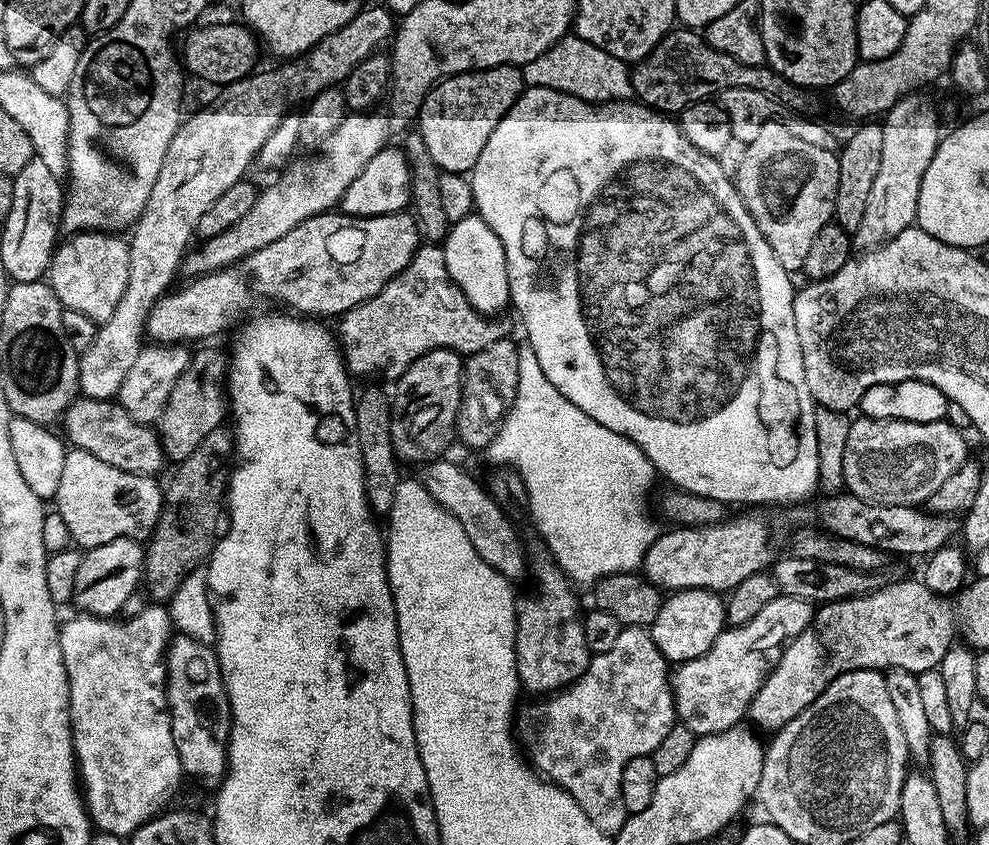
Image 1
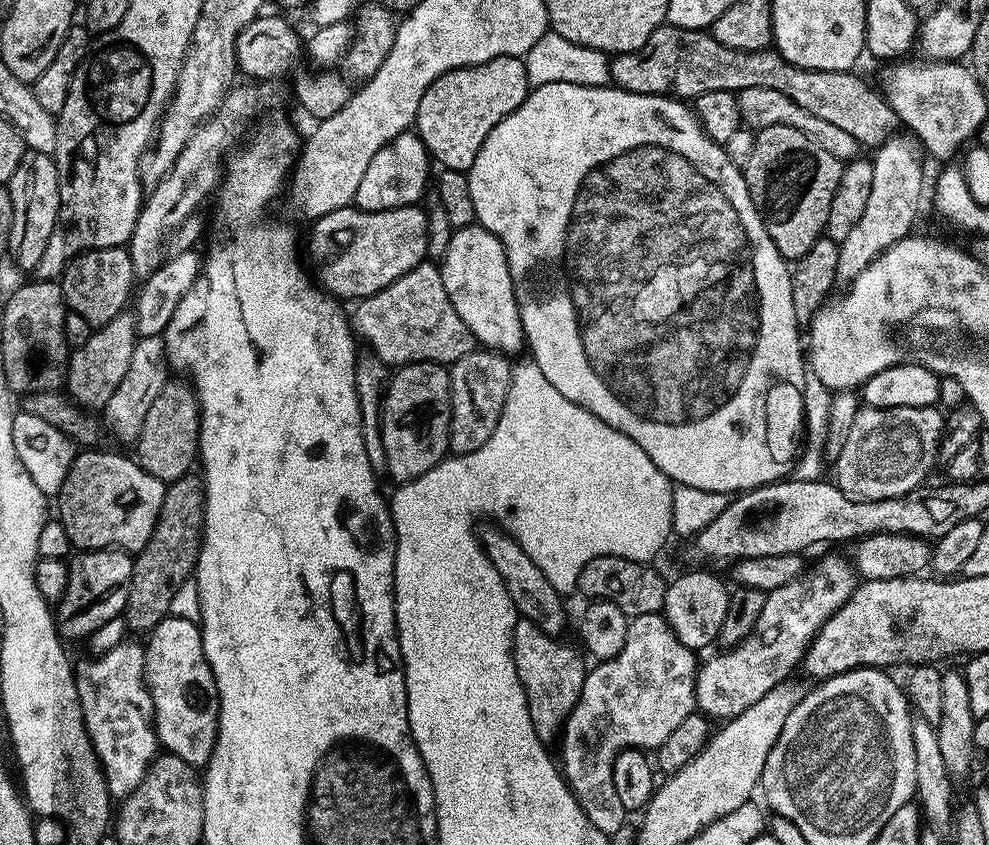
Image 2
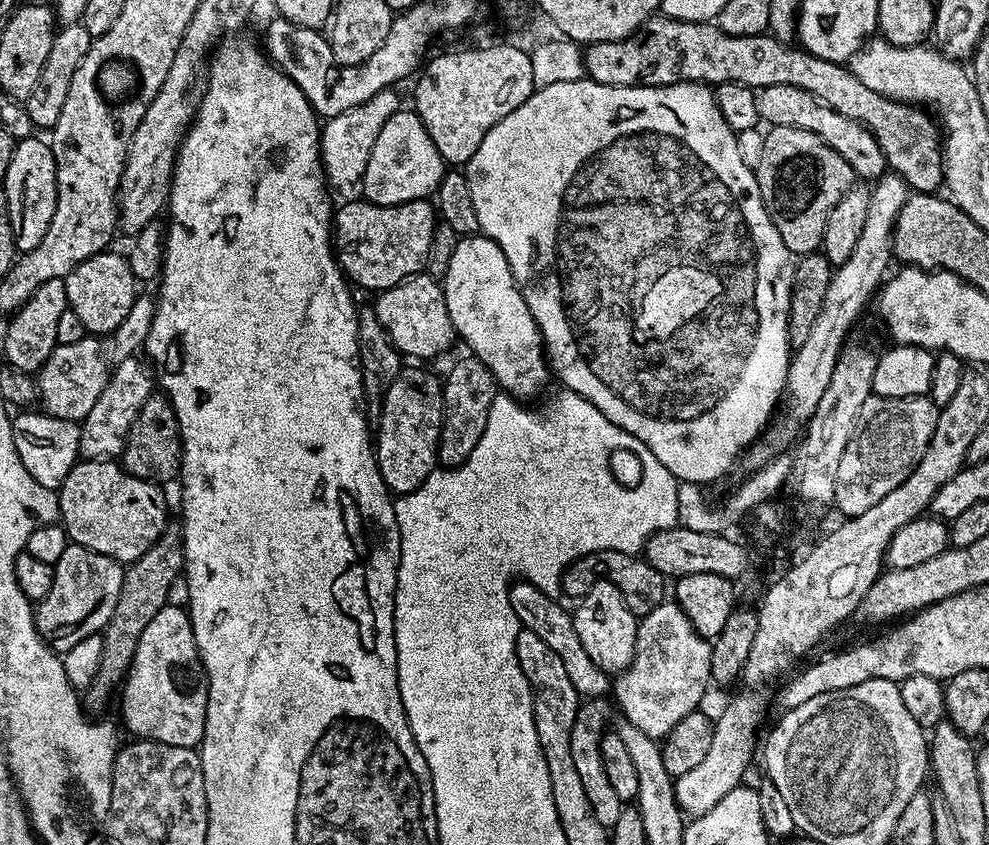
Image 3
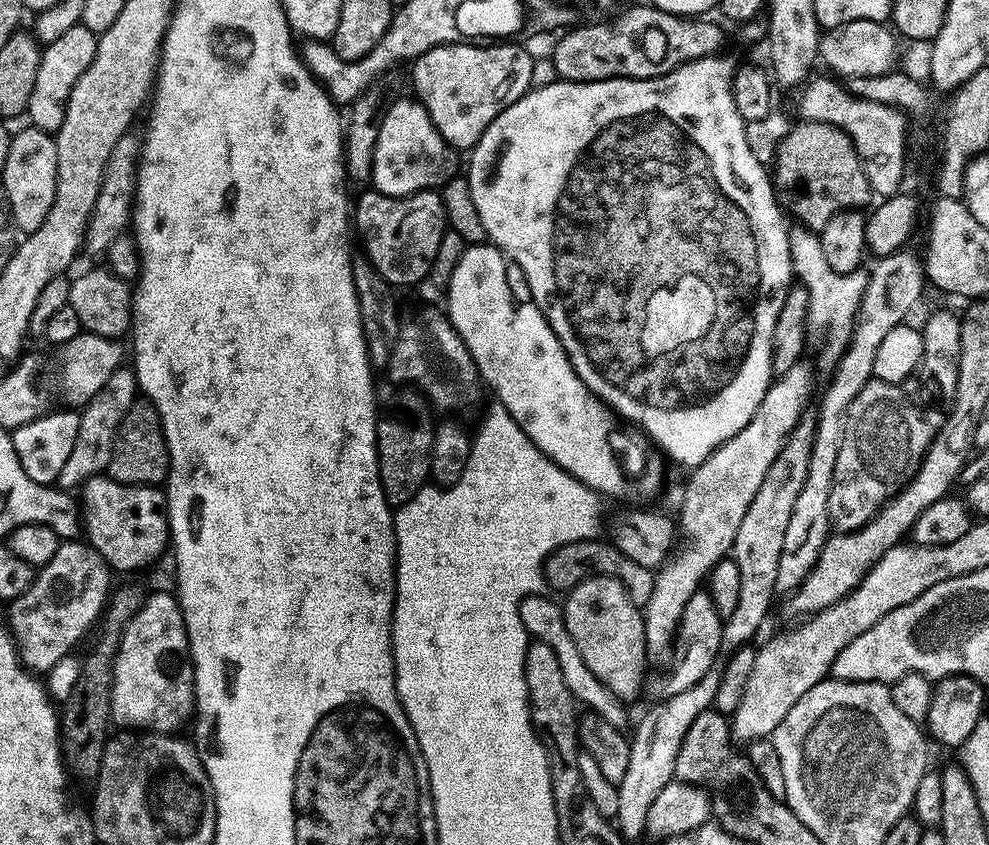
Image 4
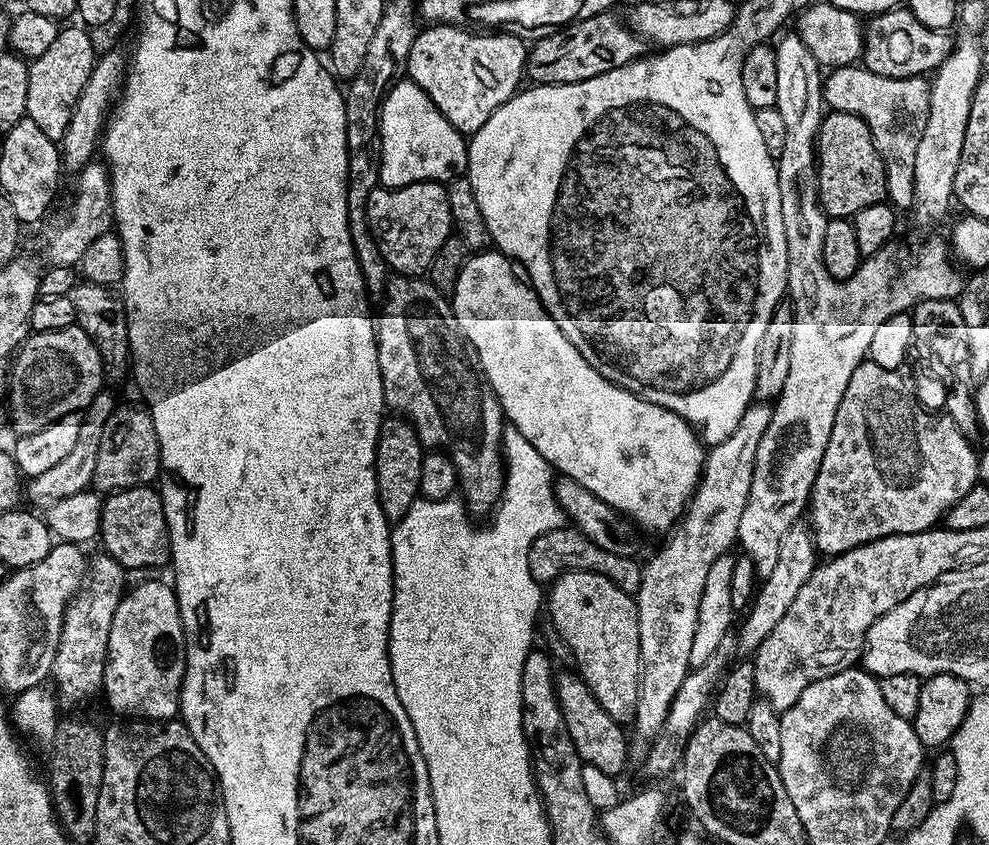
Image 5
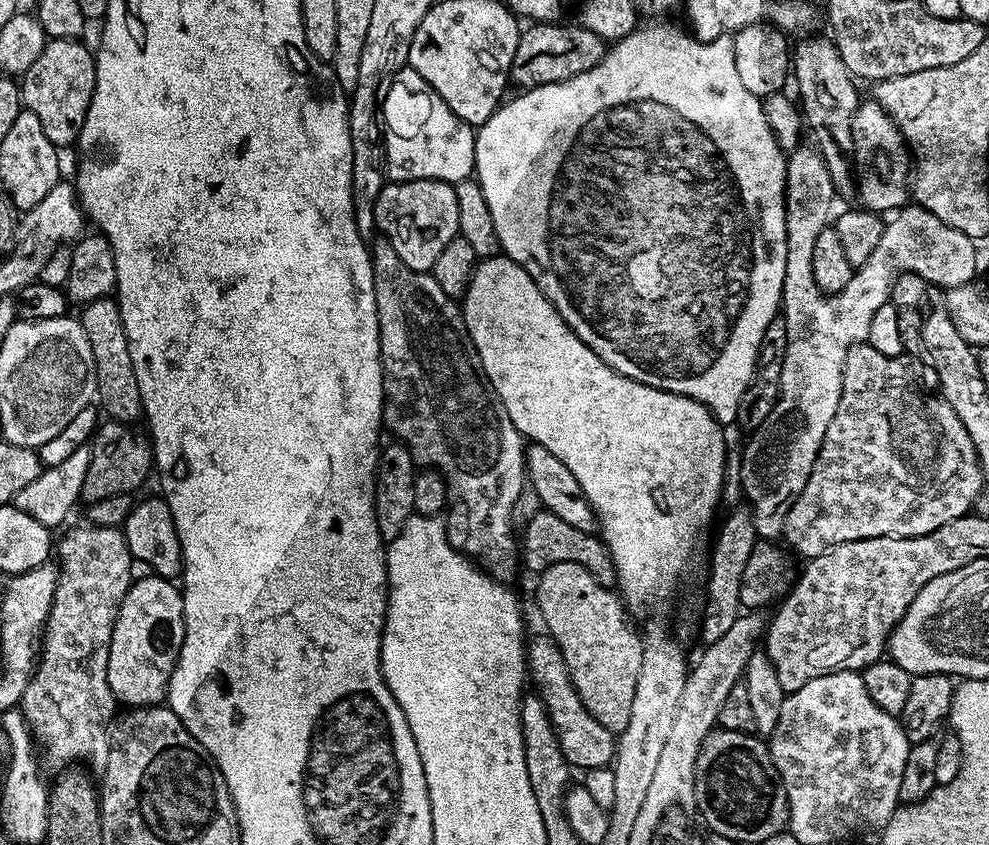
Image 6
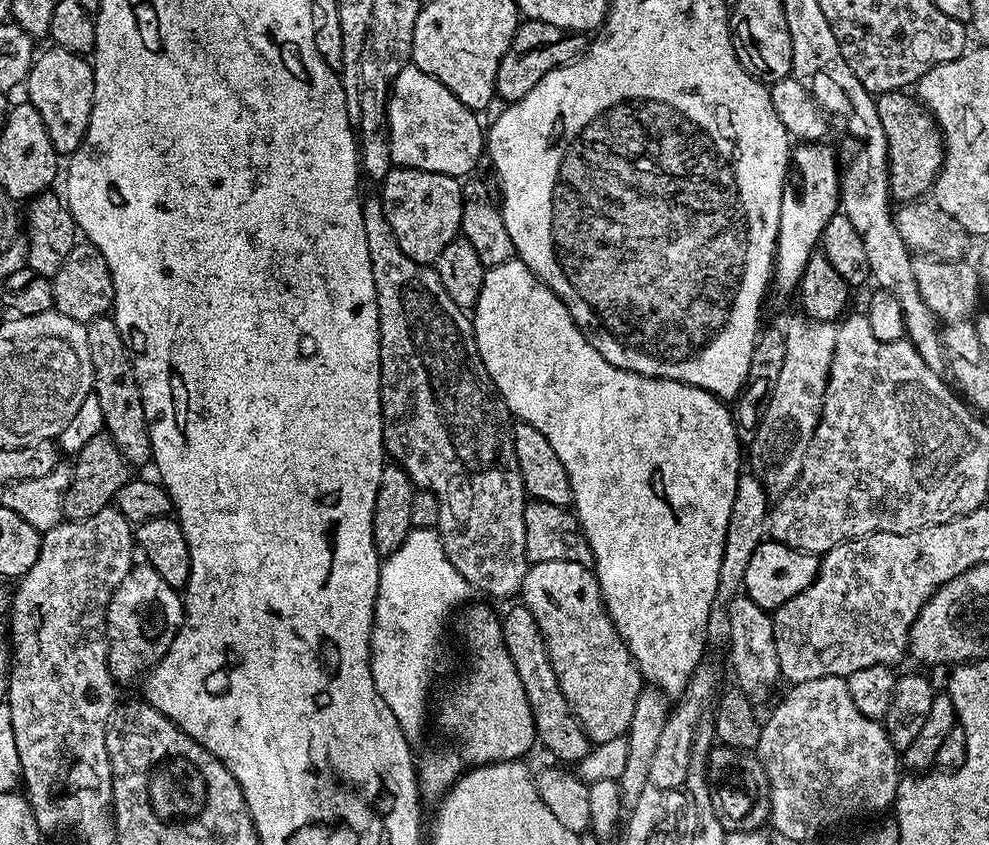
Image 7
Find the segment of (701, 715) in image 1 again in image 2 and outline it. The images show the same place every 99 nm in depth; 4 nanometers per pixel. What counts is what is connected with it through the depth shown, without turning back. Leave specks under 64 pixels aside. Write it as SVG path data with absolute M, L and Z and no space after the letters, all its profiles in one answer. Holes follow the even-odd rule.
M847 555L824 556L816 565L809 567L794 582L786 582L786 586L778 586L778 590L767 593L764 597L762 614L758 614L758 622L754 630L733 648L717 651L717 656L712 656L708 661L701 663L696 669L696 707L703 715L716 722L733 720L742 710L754 706L758 698L770 694L774 686L785 683L788 676L795 668L801 667L804 655L808 653L808 647L812 645L812 639L818 634L818 630L836 611L845 604L854 594L858 577L852 561Z

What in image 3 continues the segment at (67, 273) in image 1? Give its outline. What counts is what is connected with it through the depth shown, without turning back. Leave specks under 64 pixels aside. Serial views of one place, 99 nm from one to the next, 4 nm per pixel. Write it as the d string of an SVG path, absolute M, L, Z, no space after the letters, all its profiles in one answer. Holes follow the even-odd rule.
M105 250L86 258L86 262L74 266L74 270L70 270L70 274L64 277L68 307L74 310L74 314L78 314L78 319L82 321L85 333L97 338L107 337L116 332L118 326L122 326L122 322L126 322L126 314L130 314L138 295L138 289L136 289L138 282L130 270L127 255L120 253L119 256L118 253L112 251Z

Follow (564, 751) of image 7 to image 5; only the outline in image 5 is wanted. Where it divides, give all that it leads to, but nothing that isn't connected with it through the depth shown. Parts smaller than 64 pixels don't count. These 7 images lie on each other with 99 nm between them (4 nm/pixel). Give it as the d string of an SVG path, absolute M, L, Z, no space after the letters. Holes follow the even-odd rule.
M575 671L555 673L558 706L562 710L562 718L566 718L566 730L570 730L570 742L574 742L574 750L578 750L585 764L602 770L602 774L613 778L628 764L628 740L624 737L625 729L598 706L598 698L590 694L590 686Z

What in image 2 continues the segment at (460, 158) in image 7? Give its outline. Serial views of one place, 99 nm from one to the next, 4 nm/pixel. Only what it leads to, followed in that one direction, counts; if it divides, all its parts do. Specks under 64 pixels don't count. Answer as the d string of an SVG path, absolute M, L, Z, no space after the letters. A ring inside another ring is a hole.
M412 130L398 134L398 138L382 146L382 150L378 150L374 158L370 158L370 166L366 166L366 174L358 186L358 194L354 201L355 207L364 212L377 212L387 208L419 205L430 188L428 171L431 168L434 168L433 161L428 155L427 146L420 140L419 135Z

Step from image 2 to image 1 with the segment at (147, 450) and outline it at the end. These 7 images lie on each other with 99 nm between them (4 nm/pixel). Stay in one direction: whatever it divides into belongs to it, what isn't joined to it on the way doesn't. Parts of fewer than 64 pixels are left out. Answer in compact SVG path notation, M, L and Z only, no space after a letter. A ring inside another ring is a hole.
M200 346L192 352L192 361L186 370L174 382L174 390L170 390L170 398L166 398L166 406L156 421L154 428L160 437L160 445L164 448L165 457L169 461L179 462L186 459L214 429L221 427L226 420L226 400L222 395L222 381L226 376L226 356L212 346Z

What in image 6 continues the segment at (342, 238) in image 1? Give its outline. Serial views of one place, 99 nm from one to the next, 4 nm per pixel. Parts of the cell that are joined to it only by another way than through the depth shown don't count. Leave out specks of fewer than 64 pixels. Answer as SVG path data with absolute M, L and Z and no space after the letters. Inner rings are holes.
M402 180L385 184L376 203L376 227L410 270L431 273L446 242L460 231L455 187L445 180Z

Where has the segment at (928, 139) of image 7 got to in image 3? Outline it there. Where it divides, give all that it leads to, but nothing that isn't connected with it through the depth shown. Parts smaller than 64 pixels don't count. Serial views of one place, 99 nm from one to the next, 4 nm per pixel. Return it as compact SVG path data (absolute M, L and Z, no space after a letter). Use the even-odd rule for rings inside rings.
M777 124L764 132L762 155L754 170L766 214L774 222L782 242L797 257L807 256L821 247L824 239L824 220L838 206L838 198L857 183L856 171L818 134L794 126Z

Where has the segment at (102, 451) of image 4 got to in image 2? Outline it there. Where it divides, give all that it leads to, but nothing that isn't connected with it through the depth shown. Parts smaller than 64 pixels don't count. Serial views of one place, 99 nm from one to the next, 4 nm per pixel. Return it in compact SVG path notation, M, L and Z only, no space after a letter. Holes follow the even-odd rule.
M159 336L139 337L134 346L134 354L130 354L130 367L126 369L126 375L122 377L122 382L118 382L118 390L110 394L110 402L106 402L102 410L102 420L107 431L109 428L122 443L128 446L135 445L138 434L142 430L142 421L146 419L146 413L169 379L170 369L163 339Z

